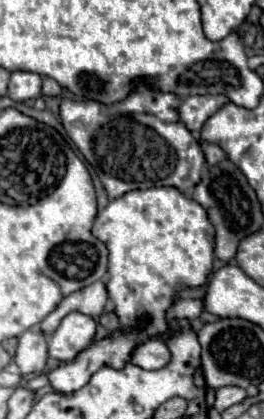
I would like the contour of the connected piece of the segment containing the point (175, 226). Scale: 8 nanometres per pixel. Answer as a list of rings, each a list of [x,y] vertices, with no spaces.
[[[173,186],[133,190],[111,200],[97,214],[93,236],[109,250],[107,292],[115,302],[115,314],[119,316],[121,328],[113,332],[111,338],[93,340],[91,346],[77,354],[73,362],[67,362],[47,374],[51,388],[63,394],[71,394],[85,386],[93,372],[97,372],[103,364],[113,368],[125,366],[139,342],[153,336],[165,338],[169,334],[165,318],[167,308],[175,302],[183,288],[197,288],[205,284],[215,260],[215,230],[205,208]]]

